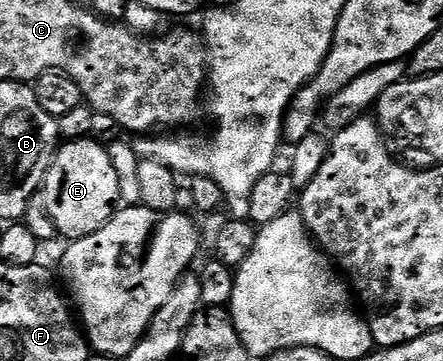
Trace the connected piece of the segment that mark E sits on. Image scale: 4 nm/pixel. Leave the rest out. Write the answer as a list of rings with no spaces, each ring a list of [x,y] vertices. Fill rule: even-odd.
[[[93,138],[84,140],[71,140],[63,143],[56,155],[52,166],[46,175],[44,185],[44,199],[48,202],[47,214],[52,218],[54,231],[59,237],[67,236],[67,241],[73,242],[84,238],[88,234],[96,234],[112,219],[119,207],[122,195],[120,194],[120,181],[116,178],[116,169],[112,167],[112,158],[105,143]]]

